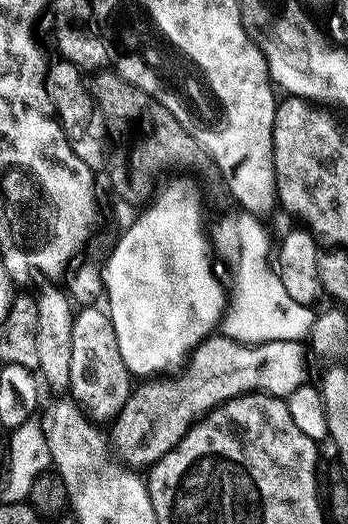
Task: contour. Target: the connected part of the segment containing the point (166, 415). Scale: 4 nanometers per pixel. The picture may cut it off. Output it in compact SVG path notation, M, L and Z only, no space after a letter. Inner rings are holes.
M212 334L197 343L193 349L184 346L178 355L178 365L169 374L162 374L147 379L131 391L125 406L115 417L117 420L146 420L142 428L150 428L154 436L166 436L166 449L171 451L182 440L184 434L200 417L211 409L218 407L232 397L246 395L249 392L264 392L278 399L289 398L294 391L305 383L306 362L304 360L305 346L301 341L277 340L276 342L260 343L258 345L242 344L229 335Z

